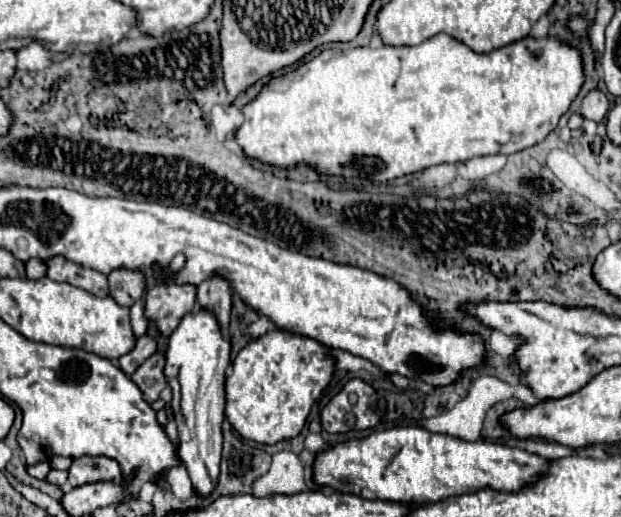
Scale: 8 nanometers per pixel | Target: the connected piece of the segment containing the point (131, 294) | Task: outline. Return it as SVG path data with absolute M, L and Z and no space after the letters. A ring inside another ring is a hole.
M114 269L108 275L110 295L124 307L132 307L142 299L146 289L146 277L140 269Z

